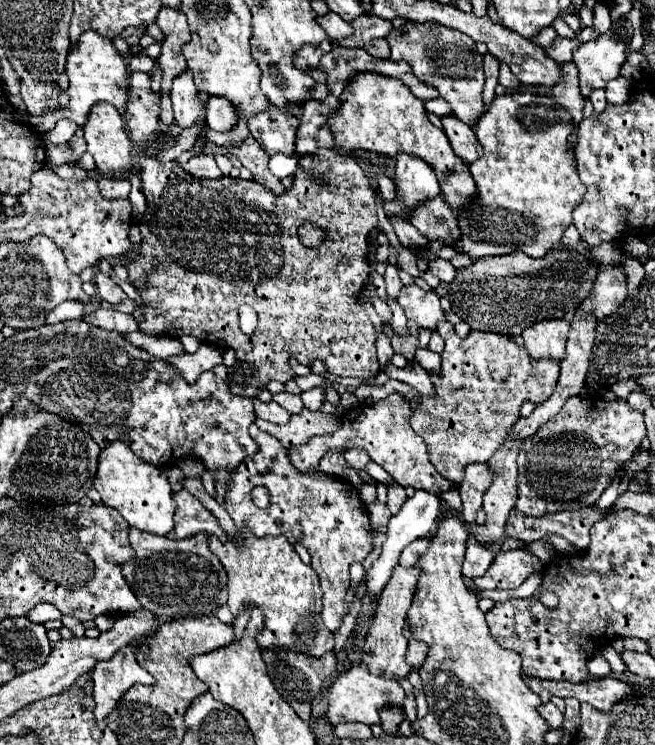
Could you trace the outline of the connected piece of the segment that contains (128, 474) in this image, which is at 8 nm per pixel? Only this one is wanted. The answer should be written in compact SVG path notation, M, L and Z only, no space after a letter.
M115 441L101 451L95 489L101 493L103 503L117 509L131 527L153 535L169 535L173 531L175 499L165 471L141 461L123 441Z

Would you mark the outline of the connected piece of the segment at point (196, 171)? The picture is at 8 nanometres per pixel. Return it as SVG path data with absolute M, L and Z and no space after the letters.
M211 155L193 157L187 163L183 163L183 169L197 179L217 179L217 177L221 177L221 169L217 167L217 163Z

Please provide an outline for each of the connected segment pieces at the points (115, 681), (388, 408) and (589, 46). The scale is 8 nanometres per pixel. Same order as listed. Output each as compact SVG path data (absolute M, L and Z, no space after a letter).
M129 645L117 651L109 661L99 661L93 669L93 699L95 699L95 723L105 729L105 717L121 695L135 683L153 683L155 679L137 663L137 645Z
M391 393L387 399L375 405L365 405L363 411L361 409L350 411L342 418L341 427L333 435L311 437L305 445L291 447L287 457L297 471L315 473L323 455L331 449L339 449L339 451L365 449L371 461L381 465L403 487L425 489L431 493L443 493L449 491L451 487L457 487L457 483L441 477L435 471L433 463L429 461L429 451L423 437L417 437L417 433L411 427L411 405L401 393Z
M611 31L599 35L593 41L587 41L585 45L579 45L573 51L573 63L579 69L583 97L589 97L593 89L605 87L607 81L615 79L619 75L621 65L625 63L625 57L625 35L621 37L621 41L615 41Z

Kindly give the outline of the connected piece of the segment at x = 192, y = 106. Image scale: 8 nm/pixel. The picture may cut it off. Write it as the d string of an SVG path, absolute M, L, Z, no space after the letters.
M189 71L173 79L171 101L175 123L181 129L191 129L199 125L199 119L205 117L205 105L197 99L197 89L193 85L193 77L189 77Z

